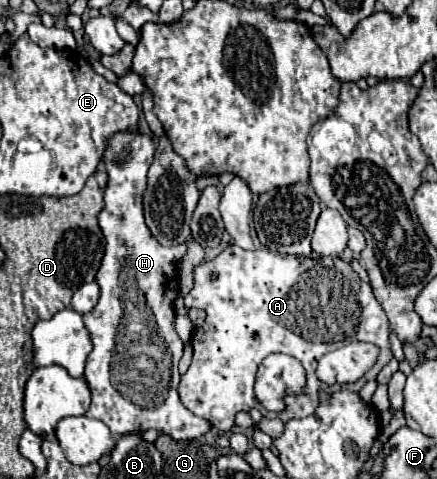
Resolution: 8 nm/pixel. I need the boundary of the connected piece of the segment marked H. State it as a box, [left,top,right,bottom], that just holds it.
[84,133,210,441]

